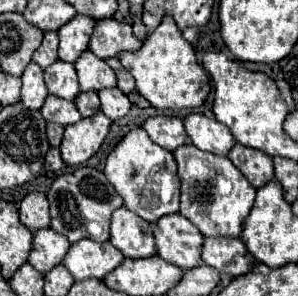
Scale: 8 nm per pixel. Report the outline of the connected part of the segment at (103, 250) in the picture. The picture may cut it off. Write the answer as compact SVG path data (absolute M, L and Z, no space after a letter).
M80 240L70 246L62 264L70 270L76 280L102 280L106 274L110 274L110 270L116 270L122 260L122 252L110 242L100 244L94 240Z

